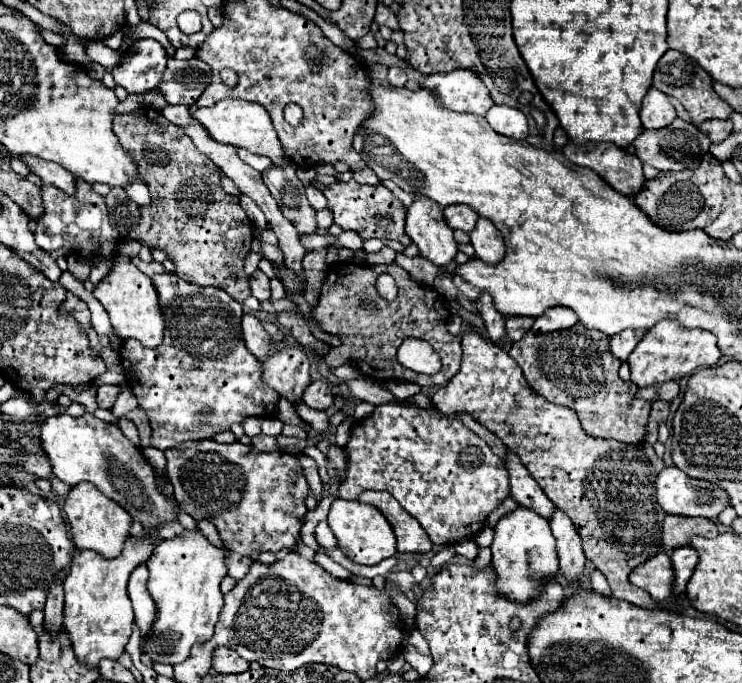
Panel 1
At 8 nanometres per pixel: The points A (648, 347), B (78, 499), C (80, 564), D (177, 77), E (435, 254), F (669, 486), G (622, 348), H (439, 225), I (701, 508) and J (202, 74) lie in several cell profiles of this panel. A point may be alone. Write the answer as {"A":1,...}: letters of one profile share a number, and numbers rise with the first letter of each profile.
{"A":1,"B":2,"C":3,"D":4,"E":5,"F":6,"G":7,"H":5,"I":6,"J":4}

